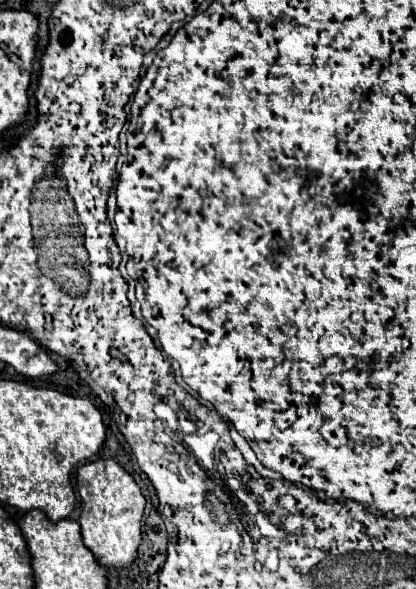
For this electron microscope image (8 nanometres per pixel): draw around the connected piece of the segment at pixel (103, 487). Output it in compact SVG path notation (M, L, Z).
M99 458L87 462L77 470L77 488L83 500L81 506L81 534L83 542L107 568L127 568L141 544L141 518L145 498L129 472L125 472L115 460Z

